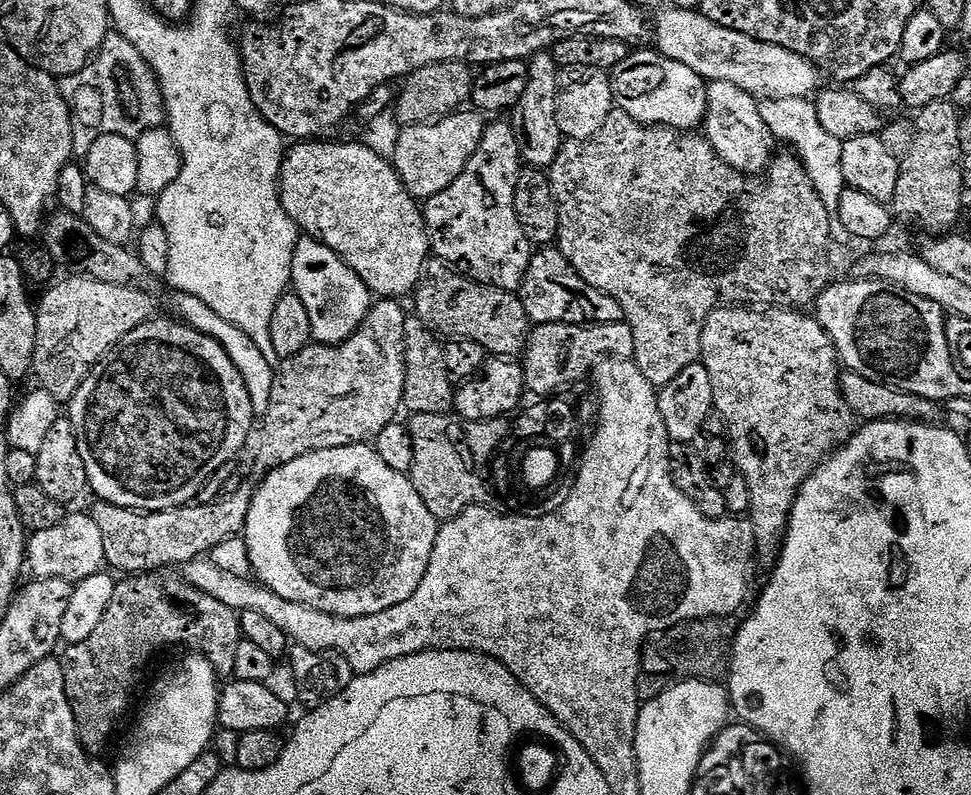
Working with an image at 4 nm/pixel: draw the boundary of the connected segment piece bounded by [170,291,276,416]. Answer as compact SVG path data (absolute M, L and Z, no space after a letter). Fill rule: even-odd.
M173 291L171 295L170 304L173 310L181 315L179 316L181 321L189 327L206 334L208 337L214 338L226 350L228 357L234 362L235 368L243 376L247 393L250 394L253 413L258 416L267 415L275 384L276 372L272 370L267 356L256 344L258 342L255 340L255 337L246 334L244 330L238 329L233 323L226 322L220 314L214 312L200 298L195 298L192 294L178 291Z

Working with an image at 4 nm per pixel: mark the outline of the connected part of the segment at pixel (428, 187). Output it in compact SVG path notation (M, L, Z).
M461 110L441 120L409 123L405 127L408 129L397 138L396 153L390 160L400 181L417 202L426 202L434 194L442 194L442 190L449 188L465 172L472 156L480 149L486 135L485 117L468 111Z

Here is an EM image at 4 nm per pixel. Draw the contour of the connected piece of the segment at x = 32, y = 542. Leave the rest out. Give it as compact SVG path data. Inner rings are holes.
M68 514L64 520L48 529L33 531L26 540L26 568L33 577L41 580L62 578L79 582L98 574L105 567L104 548L106 541L98 522L91 515L73 516Z

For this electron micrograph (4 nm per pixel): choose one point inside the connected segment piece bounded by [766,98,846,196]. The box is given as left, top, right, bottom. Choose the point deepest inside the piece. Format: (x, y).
(820, 153)

